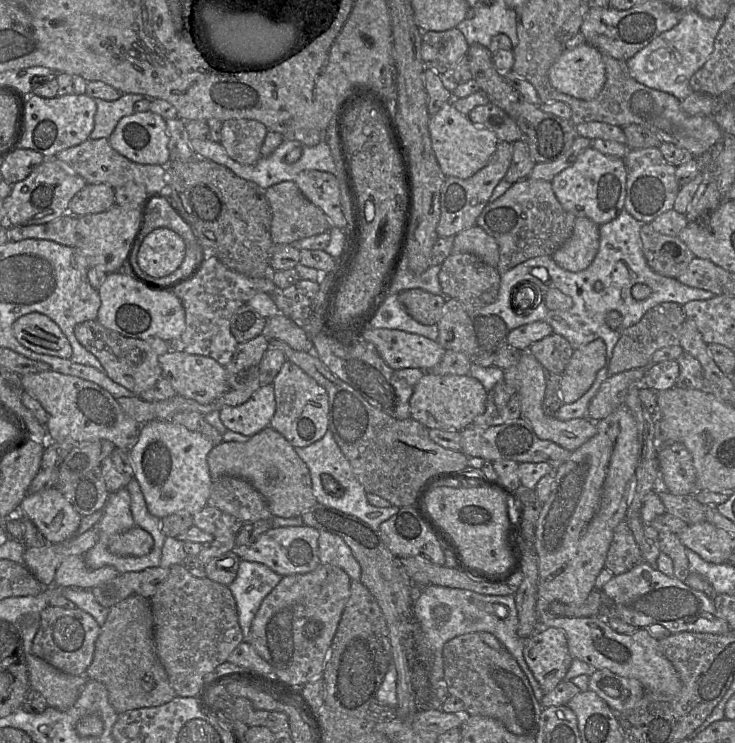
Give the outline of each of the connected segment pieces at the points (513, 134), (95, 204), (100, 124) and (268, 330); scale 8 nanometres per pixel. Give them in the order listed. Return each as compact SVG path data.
M488 103L475 107L468 114L469 119L476 125L493 131L500 141L514 143L523 138L516 122L501 108Z
M87 184L70 201L69 213L84 216L107 211L115 204L115 189L107 184Z
M125 93L115 101L95 99L97 110L94 118L94 128L89 138L108 139L120 119L135 113L134 104L144 98L145 96L142 94Z
M280 312L270 318L263 331L268 340L281 340L297 351L314 352L314 345L301 324L297 324Z

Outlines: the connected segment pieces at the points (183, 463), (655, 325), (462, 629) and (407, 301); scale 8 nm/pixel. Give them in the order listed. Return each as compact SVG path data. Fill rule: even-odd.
M153 420L140 427L137 442L130 449L134 477L138 481L149 512L162 519L171 514L194 515L208 503L212 478L207 456L214 444L199 432L173 423Z
M663 302L649 309L639 322L619 330L619 339L613 349L608 375L635 369L646 369L652 364L652 355L660 348L680 345L681 329L686 317L682 306L674 302Z
M413 584L412 616L417 624L416 658L420 658L420 661L427 665L430 687L433 691L433 702L429 704L430 706L440 708L435 700L434 690L440 690L444 686L443 647L445 643L456 636L480 632L491 633L500 641L503 647L515 658L525 674L535 698L539 702L542 700L545 692L529 669L523 656L526 639L519 637L517 634L519 620L513 595L483 595L464 589L437 585L420 587ZM473 601L503 604L507 609L507 616L500 619L496 615L488 614L480 610Z
M420 288L401 291L400 302L407 313L423 325L437 324L443 314L447 297Z

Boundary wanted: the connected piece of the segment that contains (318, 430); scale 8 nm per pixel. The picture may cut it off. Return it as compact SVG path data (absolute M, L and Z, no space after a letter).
M286 360L273 383L276 410L269 427L279 432L294 447L306 447L320 440L329 429L327 391L299 366Z

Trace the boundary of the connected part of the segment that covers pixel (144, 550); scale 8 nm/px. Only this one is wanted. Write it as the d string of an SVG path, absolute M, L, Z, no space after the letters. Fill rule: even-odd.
M139 526L115 535L109 542L109 551L120 556L144 556L150 553L154 539L150 533Z

